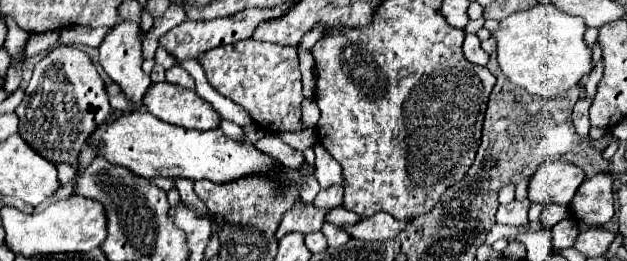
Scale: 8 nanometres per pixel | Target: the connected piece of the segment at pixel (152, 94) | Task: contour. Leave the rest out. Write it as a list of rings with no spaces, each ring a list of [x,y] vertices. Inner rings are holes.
[[[169,82],[149,86],[143,100],[151,114],[175,126],[213,130],[221,122],[221,114],[213,110],[207,100],[201,100],[195,90],[185,90],[183,86],[173,86]]]

